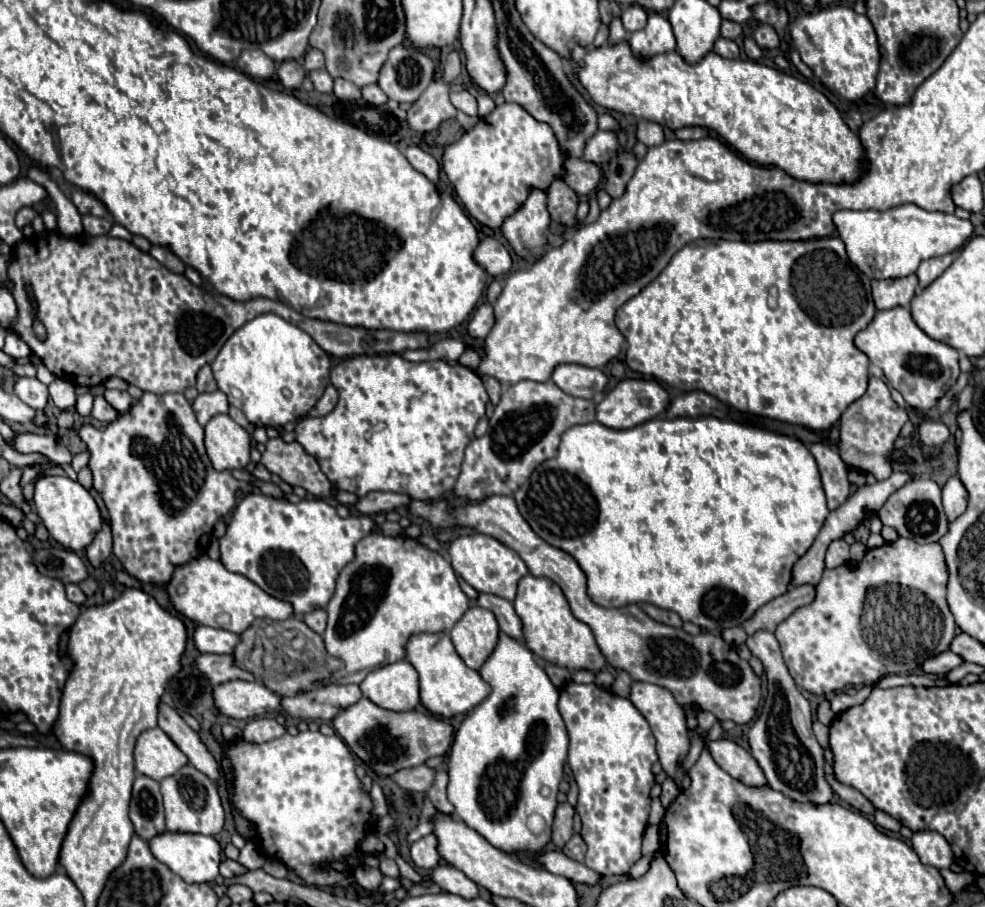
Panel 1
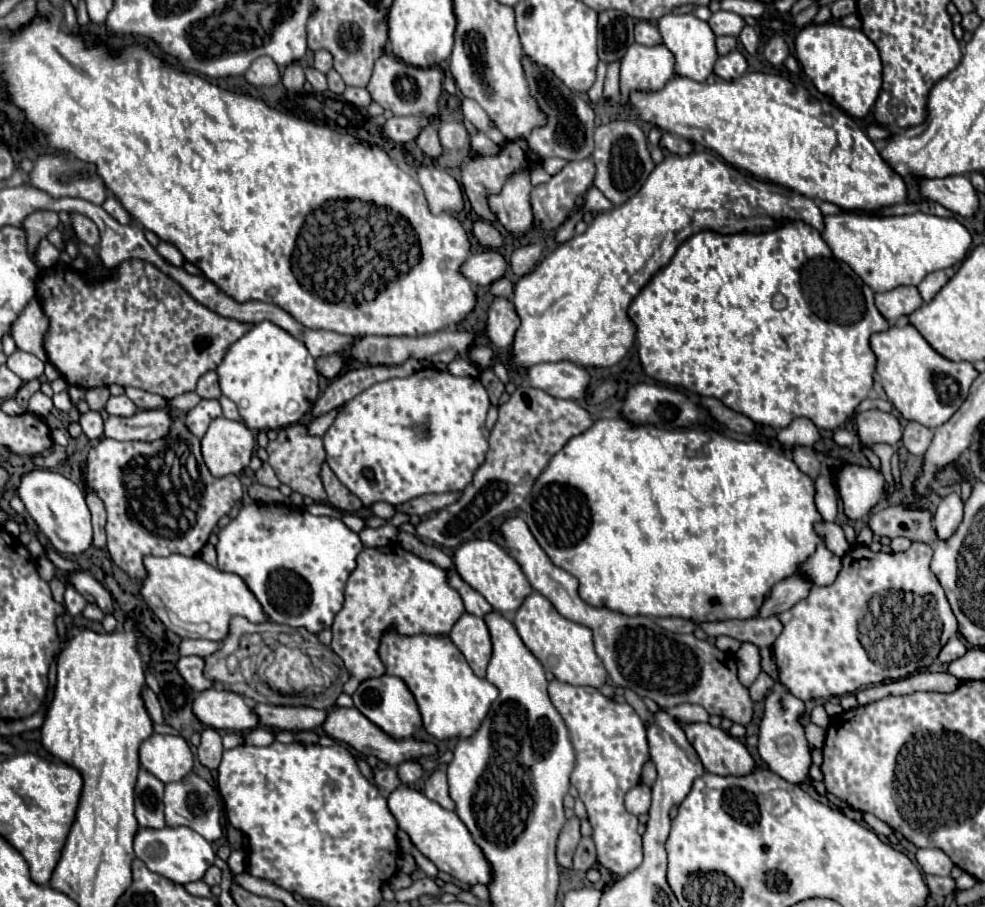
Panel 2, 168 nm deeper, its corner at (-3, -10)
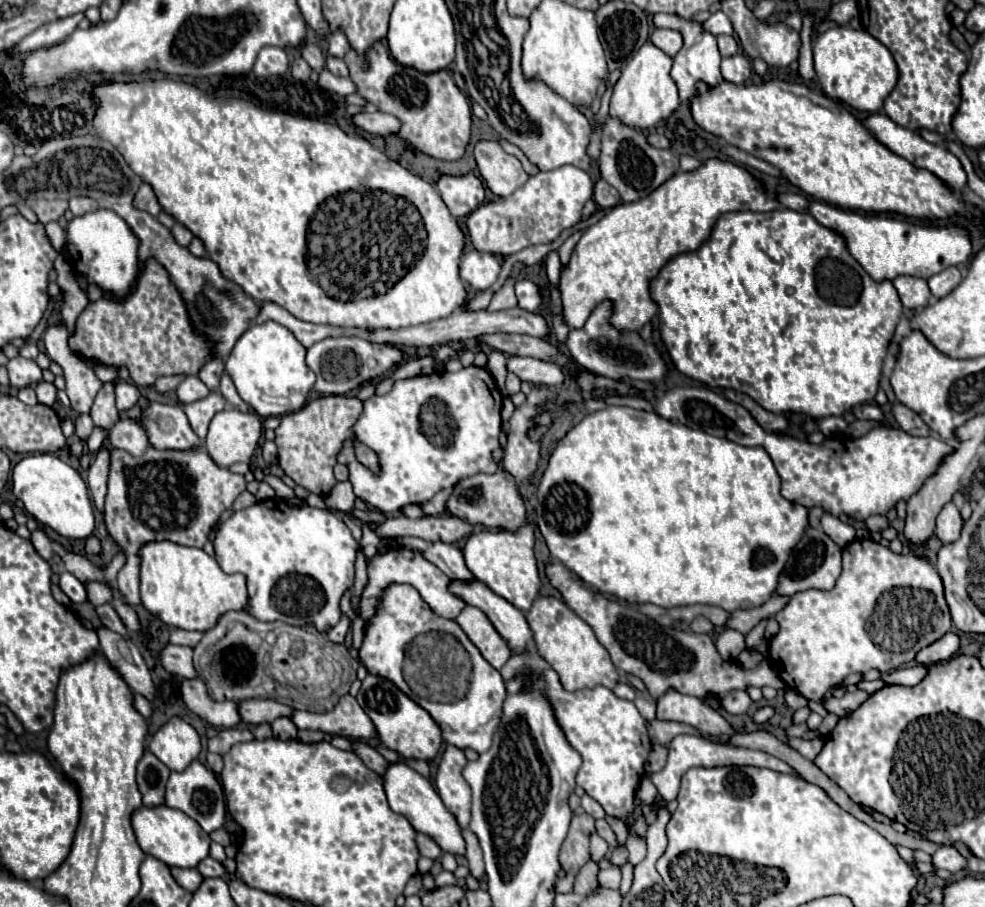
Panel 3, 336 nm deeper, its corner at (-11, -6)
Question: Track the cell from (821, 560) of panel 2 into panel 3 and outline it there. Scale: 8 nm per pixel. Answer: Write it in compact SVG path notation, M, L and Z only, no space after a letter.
M807 527L803 537L799 539L799 543L793 547L793 551L779 575L775 593L791 597L791 595L795 595L799 591L807 591L807 589L829 591L835 585L839 573L841 573L841 547L829 535L825 535L823 529Z

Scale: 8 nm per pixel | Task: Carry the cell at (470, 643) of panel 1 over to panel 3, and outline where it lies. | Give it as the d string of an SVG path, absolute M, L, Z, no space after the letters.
M465 607L457 615L457 623L467 633L467 637L477 645L481 655L495 669L501 669L503 663L509 659L511 649L509 649L507 641L497 633L493 623L487 619L487 615L477 607Z

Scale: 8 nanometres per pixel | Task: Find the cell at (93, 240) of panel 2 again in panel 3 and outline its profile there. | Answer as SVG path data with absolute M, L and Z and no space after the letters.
M71 197L69 199L69 209L73 215L83 215L89 213L91 209L97 209L99 205L95 201L91 201L89 197Z

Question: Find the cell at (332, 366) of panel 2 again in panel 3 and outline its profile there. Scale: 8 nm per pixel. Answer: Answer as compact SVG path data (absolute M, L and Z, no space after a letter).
M327 337L307 349L305 363L317 375L313 389L321 395L345 395L363 383L381 379L389 369L407 361L407 353L389 343L371 343L361 337Z

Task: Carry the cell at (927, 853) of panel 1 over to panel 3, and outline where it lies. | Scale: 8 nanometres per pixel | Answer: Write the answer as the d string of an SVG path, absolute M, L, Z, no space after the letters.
M941 847L935 855L933 855L933 865L937 869L947 869L951 873L959 873L967 867L967 859L953 847Z

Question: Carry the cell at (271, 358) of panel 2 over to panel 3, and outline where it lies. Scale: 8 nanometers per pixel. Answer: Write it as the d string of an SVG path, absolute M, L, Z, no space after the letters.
M275 321L251 325L229 353L225 371L231 375L241 399L249 403L261 417L299 411L315 383L315 373L311 373L305 363L305 347L299 345L287 327Z

